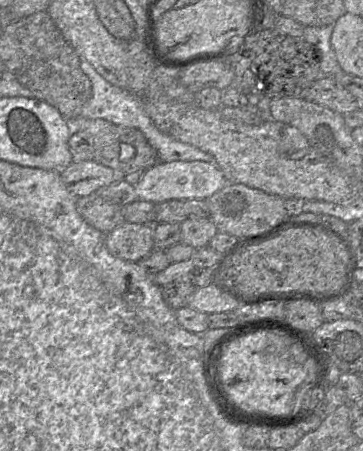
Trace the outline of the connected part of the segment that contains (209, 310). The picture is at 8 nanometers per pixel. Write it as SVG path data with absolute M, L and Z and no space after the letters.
M211 284L206 287L195 288L188 307L206 315L211 315L233 312L239 307L239 304Z

